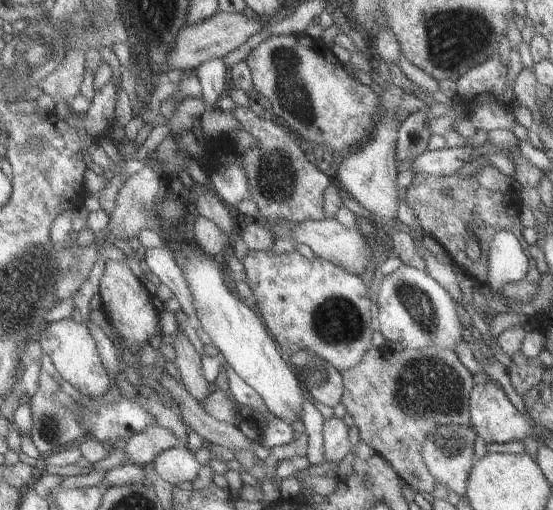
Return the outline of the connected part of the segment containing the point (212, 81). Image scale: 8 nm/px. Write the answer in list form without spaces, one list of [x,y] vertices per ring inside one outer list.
[[[211,59],[200,64],[195,69],[201,85],[202,99],[208,109],[217,108],[220,94],[229,86],[229,70],[222,59]]]

